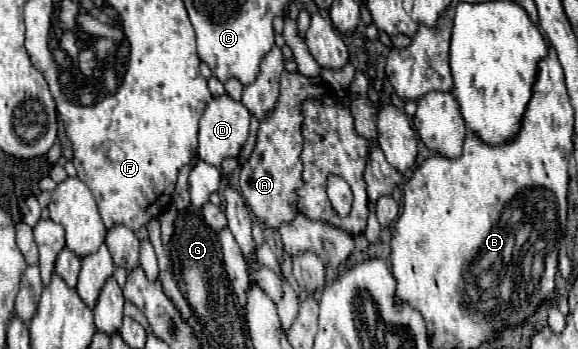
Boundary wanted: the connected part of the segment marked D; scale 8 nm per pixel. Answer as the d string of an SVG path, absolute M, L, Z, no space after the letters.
M227 94L213 98L199 120L199 148L197 148L199 158L215 168L219 168L225 158L235 158L249 136L249 120L251 114L241 102L235 102Z

